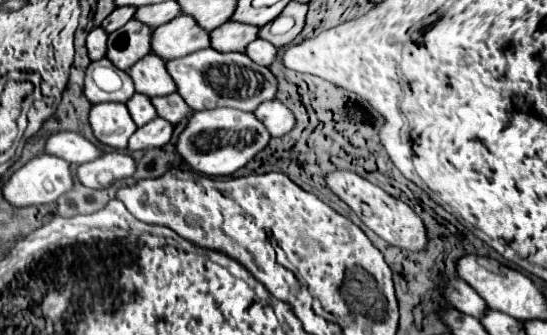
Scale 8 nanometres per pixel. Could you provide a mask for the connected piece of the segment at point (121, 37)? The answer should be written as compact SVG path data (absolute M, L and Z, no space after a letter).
M129 20L123 28L109 34L107 40L107 58L119 68L129 70L137 60L141 60L145 54L149 54L149 36L151 28Z

